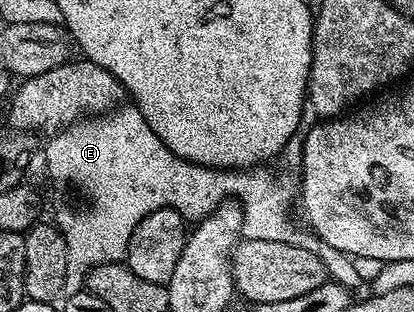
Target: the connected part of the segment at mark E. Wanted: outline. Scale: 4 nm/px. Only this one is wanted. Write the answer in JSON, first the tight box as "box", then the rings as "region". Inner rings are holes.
{"box":[42,105,310,296],"region":[[[134,105],[117,106],[115,109],[107,113],[96,113],[91,117],[85,117],[77,122],[72,123],[68,127],[65,127],[53,134],[52,139],[48,144],[43,144],[42,155],[44,151],[44,159],[48,162],[48,171],[57,179],[60,183],[73,183],[78,190],[84,191],[86,198],[92,202],[92,208],[89,211],[64,211],[60,215],[58,220],[58,226],[60,232],[64,235],[66,241],[66,249],[68,250],[68,260],[66,261],[66,281],[64,282],[64,295],[70,296],[74,293],[78,293],[85,286],[86,276],[93,267],[102,265],[103,263],[118,263],[121,262],[128,254],[128,246],[130,245],[130,237],[134,233],[134,229],[143,219],[150,217],[150,213],[154,213],[158,209],[174,209],[179,213],[185,221],[199,221],[205,219],[210,213],[214,213],[214,209],[221,207],[223,203],[229,201],[237,201],[241,206],[244,213],[244,229],[242,232],[245,239],[257,239],[258,241],[286,241],[292,243],[296,247],[307,247],[310,243],[310,235],[307,230],[298,228],[292,224],[292,211],[294,215],[294,208],[297,206],[300,198],[300,186],[302,185],[302,169],[304,168],[304,136],[305,132],[300,129],[293,130],[290,141],[286,141],[286,145],[280,148],[279,155],[275,159],[254,167],[247,169],[217,169],[214,167],[203,167],[197,163],[191,163],[186,161],[182,157],[178,157],[169,149],[166,144],[159,139],[154,133],[154,129],[150,129],[150,125],[146,125],[146,121],[142,117],[142,113]]]}

